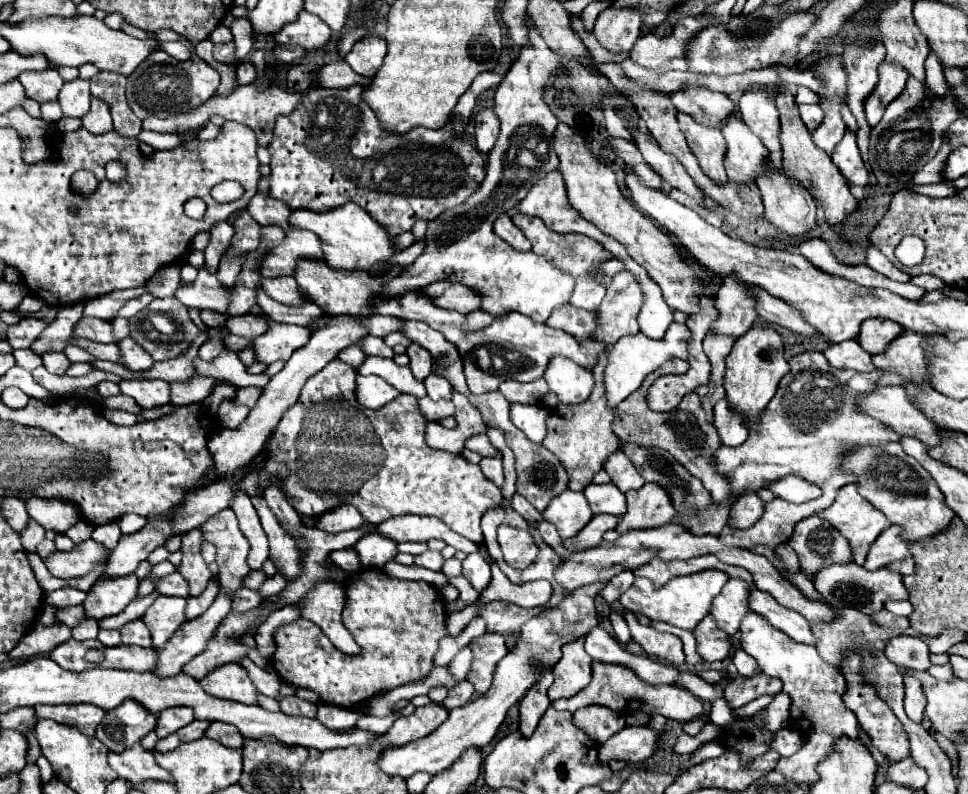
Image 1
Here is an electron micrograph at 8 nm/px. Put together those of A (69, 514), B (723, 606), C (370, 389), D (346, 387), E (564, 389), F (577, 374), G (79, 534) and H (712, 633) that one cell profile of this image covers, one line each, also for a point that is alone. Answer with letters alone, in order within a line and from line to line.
A
B
C
D
E F
G
H

